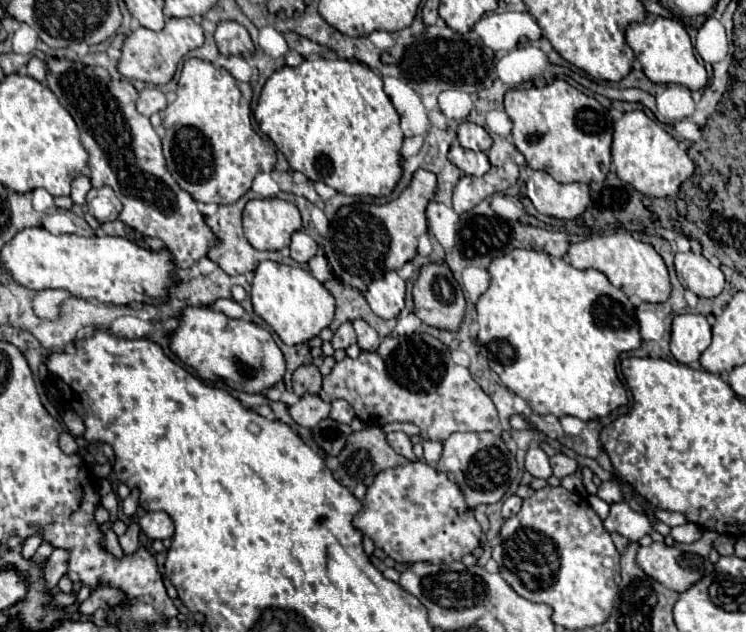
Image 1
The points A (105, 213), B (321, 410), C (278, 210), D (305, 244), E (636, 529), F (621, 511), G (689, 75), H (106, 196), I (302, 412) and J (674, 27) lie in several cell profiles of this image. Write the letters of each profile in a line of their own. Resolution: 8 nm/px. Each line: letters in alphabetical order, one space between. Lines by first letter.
A H
B I
C
D
E F
G J

